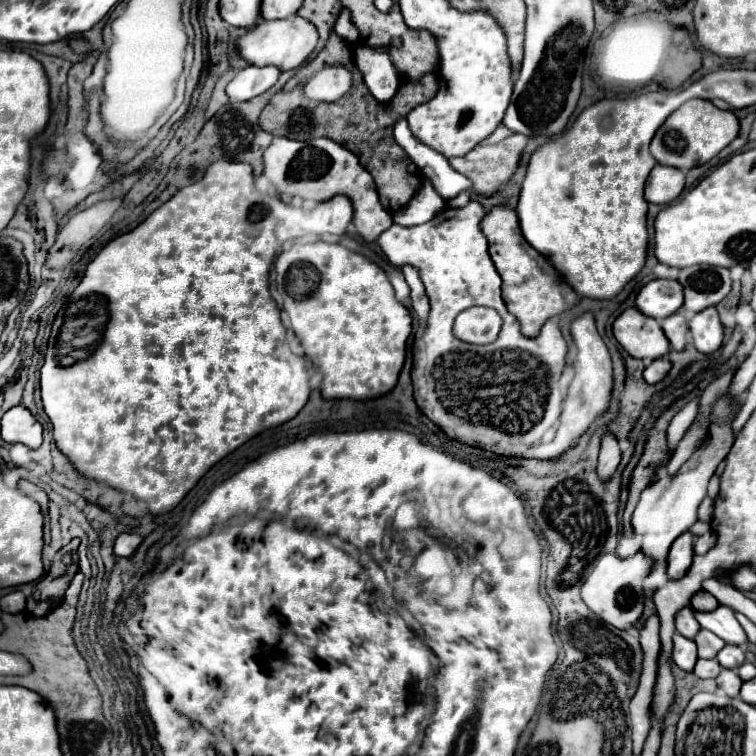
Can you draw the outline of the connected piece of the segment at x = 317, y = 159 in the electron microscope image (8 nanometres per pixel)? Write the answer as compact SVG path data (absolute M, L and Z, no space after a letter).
M275 136L271 146L263 154L263 176L275 188L281 198L303 198L325 202L337 194L347 196L353 202L353 226L365 242L375 242L383 230L393 224L391 214L381 206L373 178L353 152L335 144L329 138L315 138L309 142L297 142L283 136Z

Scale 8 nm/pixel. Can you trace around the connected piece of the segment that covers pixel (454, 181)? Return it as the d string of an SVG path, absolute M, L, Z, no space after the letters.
M399 118L399 122L395 122L393 134L395 134L397 144L409 154L409 158L429 178L429 182L433 182L433 188L437 190L437 194L441 194L441 198L445 202L449 202L451 198L459 196L461 192L465 192L465 190L469 192L473 188L473 184L463 174L457 174L457 170L453 170L449 166L449 160L445 160L441 154L437 154L435 150L427 148L419 140L415 140L411 130L407 128L405 118L403 120Z

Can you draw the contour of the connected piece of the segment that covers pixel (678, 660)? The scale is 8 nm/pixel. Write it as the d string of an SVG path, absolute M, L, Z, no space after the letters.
M681 634L673 636L673 652L671 660L685 672L691 672L697 662L697 644Z

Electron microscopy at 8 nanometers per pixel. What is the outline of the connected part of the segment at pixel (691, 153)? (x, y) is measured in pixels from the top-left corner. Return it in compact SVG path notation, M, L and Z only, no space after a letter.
M687 100L661 124L651 142L651 154L663 166L691 170L717 156L736 138L739 129L739 120L731 110L719 110L707 100Z

